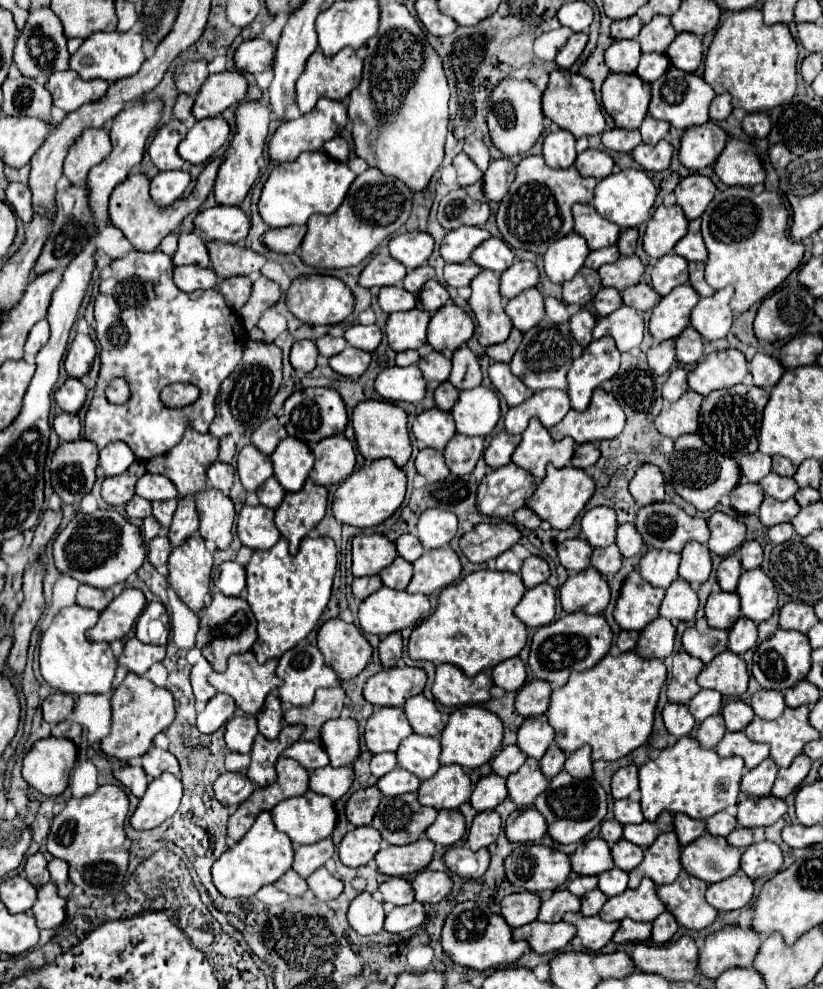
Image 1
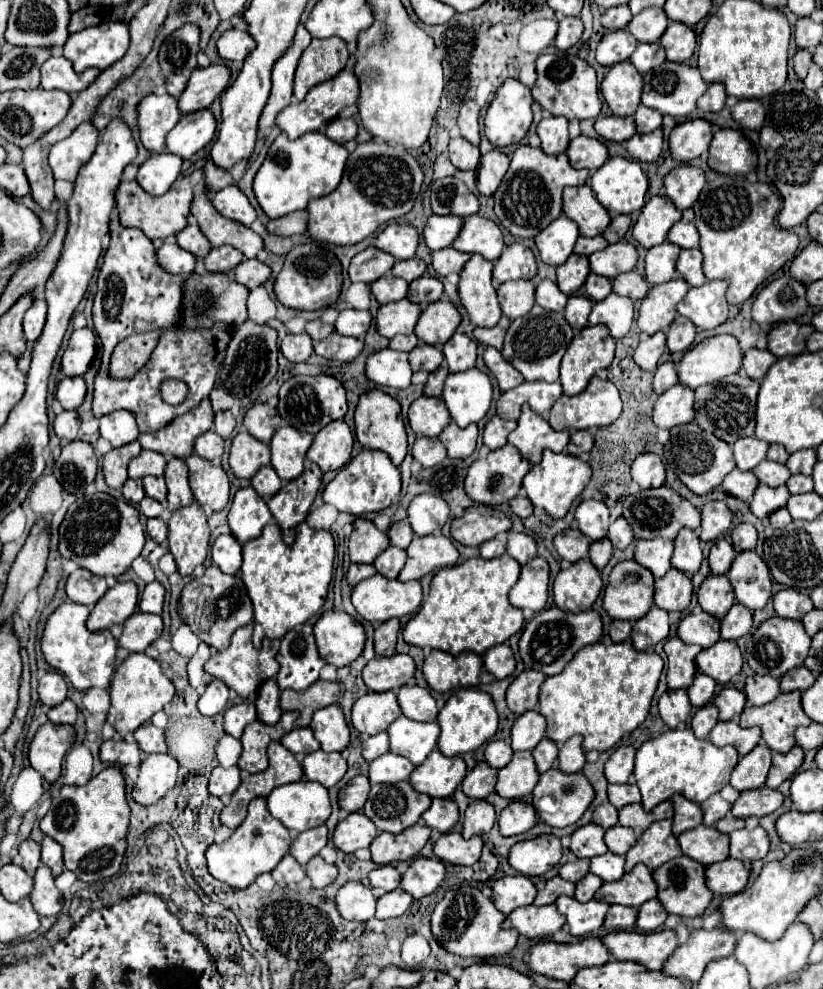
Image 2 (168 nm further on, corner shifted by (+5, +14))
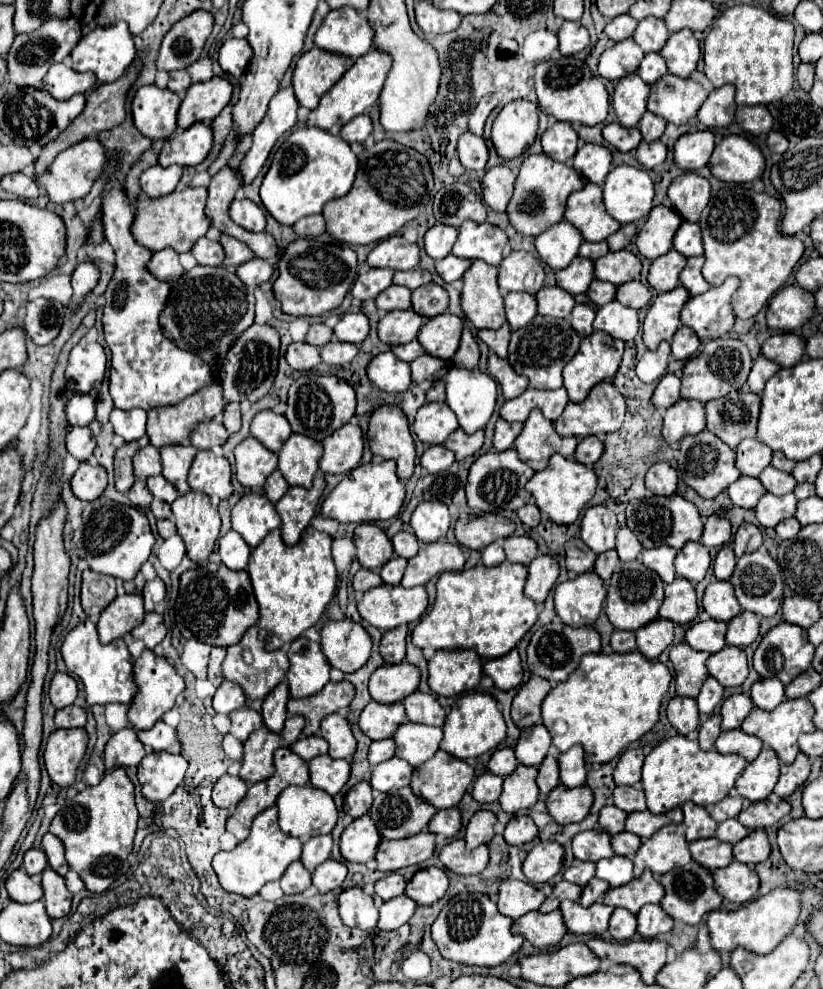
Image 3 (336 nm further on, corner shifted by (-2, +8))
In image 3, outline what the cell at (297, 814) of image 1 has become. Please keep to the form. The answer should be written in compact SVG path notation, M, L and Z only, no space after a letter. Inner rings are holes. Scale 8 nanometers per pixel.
M311 784L285 788L277 798L277 808L281 830L295 838L331 834L337 822L333 798Z

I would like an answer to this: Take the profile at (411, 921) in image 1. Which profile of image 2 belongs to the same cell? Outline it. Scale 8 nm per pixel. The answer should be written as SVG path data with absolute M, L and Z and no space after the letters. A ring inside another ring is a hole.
M402 888L386 892L376 906L376 918L378 920L388 920L388 918L396 918L402 916L412 904L412 896L408 892L404 892Z

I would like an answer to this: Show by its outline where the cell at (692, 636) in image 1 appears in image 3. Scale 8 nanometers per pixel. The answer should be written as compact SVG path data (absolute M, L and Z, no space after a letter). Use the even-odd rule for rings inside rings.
M705 620L705 622L693 624L687 630L685 640L695 650L705 650L709 654L715 654L725 646L725 632L727 632L727 624L725 622Z

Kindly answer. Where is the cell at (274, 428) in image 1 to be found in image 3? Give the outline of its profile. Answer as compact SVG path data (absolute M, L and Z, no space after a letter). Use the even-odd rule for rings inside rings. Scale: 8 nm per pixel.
M261 410L251 422L251 434L271 452L279 452L279 448L291 436L291 426L285 416L279 416L271 410Z

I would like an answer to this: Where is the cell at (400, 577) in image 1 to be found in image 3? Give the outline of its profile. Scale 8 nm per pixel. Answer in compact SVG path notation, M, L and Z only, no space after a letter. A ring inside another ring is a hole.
M393 556L377 572L379 572L379 576L383 578L385 584L399 584L401 578L403 578L403 574L405 574L405 568L407 568L407 560L401 558L401 556Z

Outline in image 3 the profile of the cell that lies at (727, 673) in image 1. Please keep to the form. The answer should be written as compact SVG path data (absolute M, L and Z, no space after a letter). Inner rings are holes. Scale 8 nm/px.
M725 646L707 658L707 670L723 688L741 686L747 678L747 656L741 648Z

